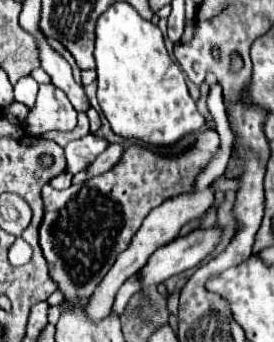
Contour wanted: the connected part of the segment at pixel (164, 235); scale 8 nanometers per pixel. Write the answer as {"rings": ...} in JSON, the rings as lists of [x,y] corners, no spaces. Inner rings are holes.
{"rings":[[[207,188],[207,190],[195,192],[195,194],[179,194],[179,196],[175,196],[175,198],[169,198],[169,200],[163,202],[161,206],[153,208],[153,210],[149,212],[149,216],[143,220],[143,224],[141,224],[141,228],[137,230],[137,234],[133,236],[133,240],[129,242],[127,250],[123,250],[123,254],[117,256],[115,264],[113,264],[111,270],[105,274],[103,282],[99,282],[95,294],[89,298],[89,302],[87,302],[87,318],[91,318],[91,322],[101,322],[101,320],[105,318],[105,314],[111,312],[115,294],[117,294],[117,290],[123,286],[123,282],[127,282],[133,274],[137,274],[137,270],[141,270],[141,268],[147,264],[149,256],[151,256],[157,248],[161,248],[161,246],[165,246],[167,242],[175,240],[175,238],[179,236],[179,230],[181,230],[187,222],[199,218],[199,216],[211,206],[211,200],[213,200],[213,190]]]}

